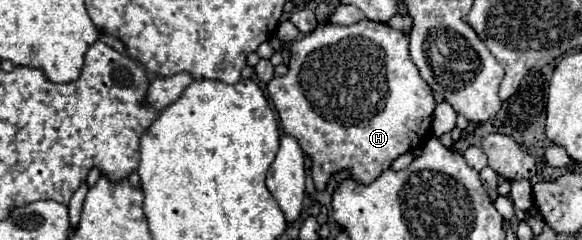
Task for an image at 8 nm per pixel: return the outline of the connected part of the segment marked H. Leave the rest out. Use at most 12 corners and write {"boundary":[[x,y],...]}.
{"boundary":[[324,24],[268,82],[318,192],[432,138],[388,24]]}

